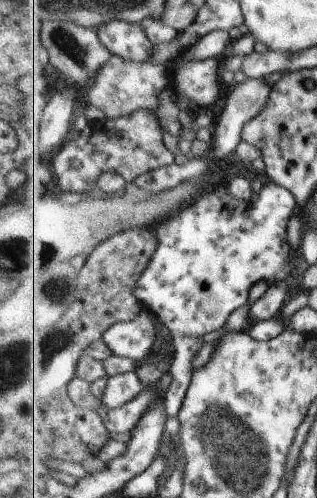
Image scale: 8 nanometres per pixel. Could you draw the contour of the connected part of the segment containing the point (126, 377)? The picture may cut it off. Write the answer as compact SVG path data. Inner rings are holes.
M137 371L115 375L109 378L101 400L108 409L116 409L131 402L143 389L144 384Z

